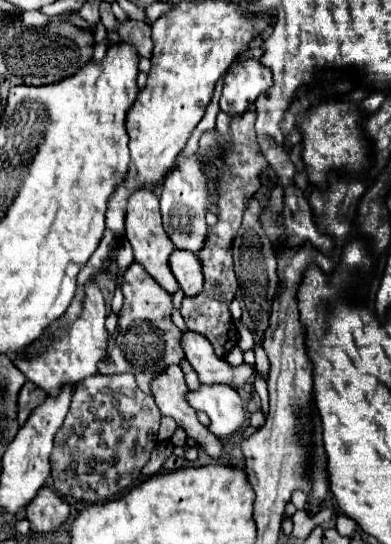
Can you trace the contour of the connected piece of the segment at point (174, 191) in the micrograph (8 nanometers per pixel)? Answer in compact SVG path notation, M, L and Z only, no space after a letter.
M205 131L199 139L199 149L189 155L177 157L177 169L165 177L163 181L163 189L161 189L161 215L163 215L163 223L167 229L169 239L175 243L177 249L187 249L187 251L201 251L205 247L205 239L207 239L207 223L205 223L205 213L209 211L211 205L211 183L209 177L203 175L201 165L211 159L213 155L217 155L219 151L219 139L215 131Z

